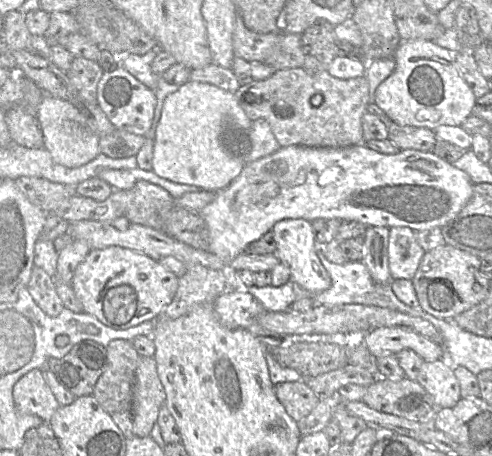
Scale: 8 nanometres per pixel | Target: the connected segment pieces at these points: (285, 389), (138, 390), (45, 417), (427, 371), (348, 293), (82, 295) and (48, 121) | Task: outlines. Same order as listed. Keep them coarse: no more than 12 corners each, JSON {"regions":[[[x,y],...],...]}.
{"regions":[[[302,380],[274,385],[277,399],[296,422],[319,402]],[[139,357],[133,434],[148,437],[166,396],[154,357]],[[42,370],[27,372],[12,395],[20,413],[48,422],[60,407]],[[425,362],[416,382],[436,409],[461,399],[450,363]],[[317,256],[331,285],[311,293],[293,283],[295,299],[313,305],[362,304],[410,309],[389,284],[375,282],[362,261],[341,265]],[[91,249],[70,286],[114,330],[157,319],[179,277],[131,249]],[[45,94],[35,115],[43,148],[77,168],[99,136],[70,102]]]}

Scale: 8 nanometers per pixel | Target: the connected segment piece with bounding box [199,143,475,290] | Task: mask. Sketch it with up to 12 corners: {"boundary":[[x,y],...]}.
{"boundary":[[292,145],[199,213],[230,262],[283,219],[442,227],[473,194],[431,151]]}

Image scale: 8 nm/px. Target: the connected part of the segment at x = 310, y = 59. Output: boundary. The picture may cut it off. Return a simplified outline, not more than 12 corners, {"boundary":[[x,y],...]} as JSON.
{"boundary":[[317,20],[301,35],[303,67],[327,72],[337,56],[334,27]]}

